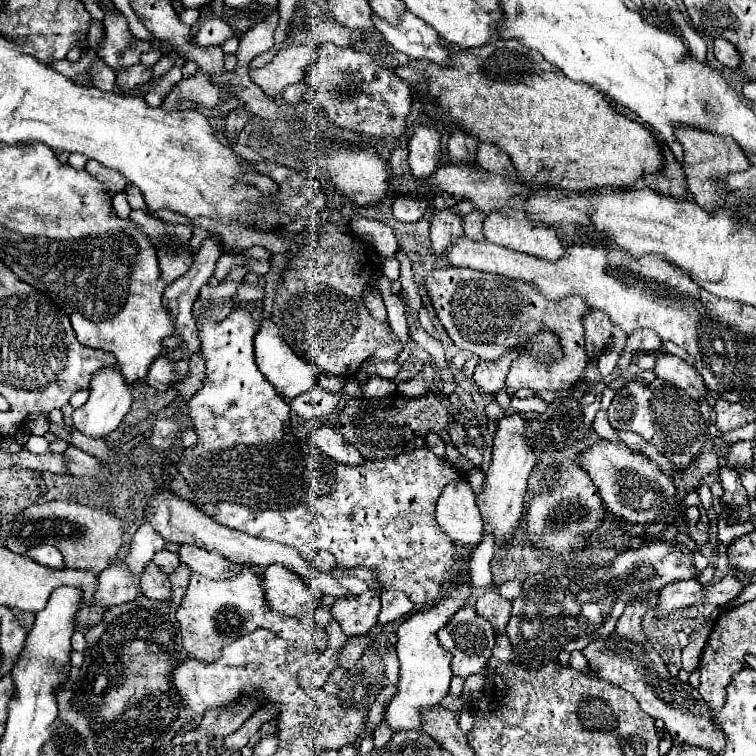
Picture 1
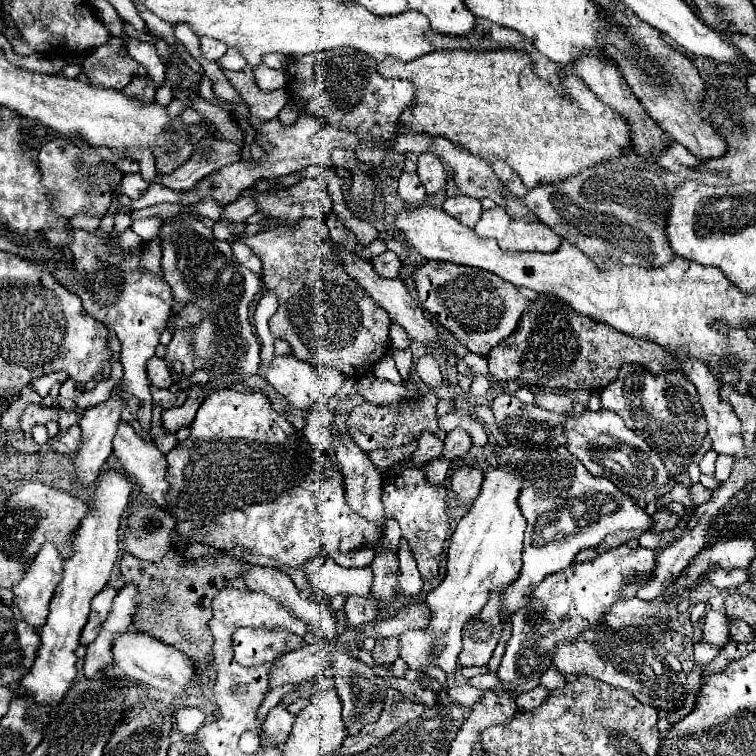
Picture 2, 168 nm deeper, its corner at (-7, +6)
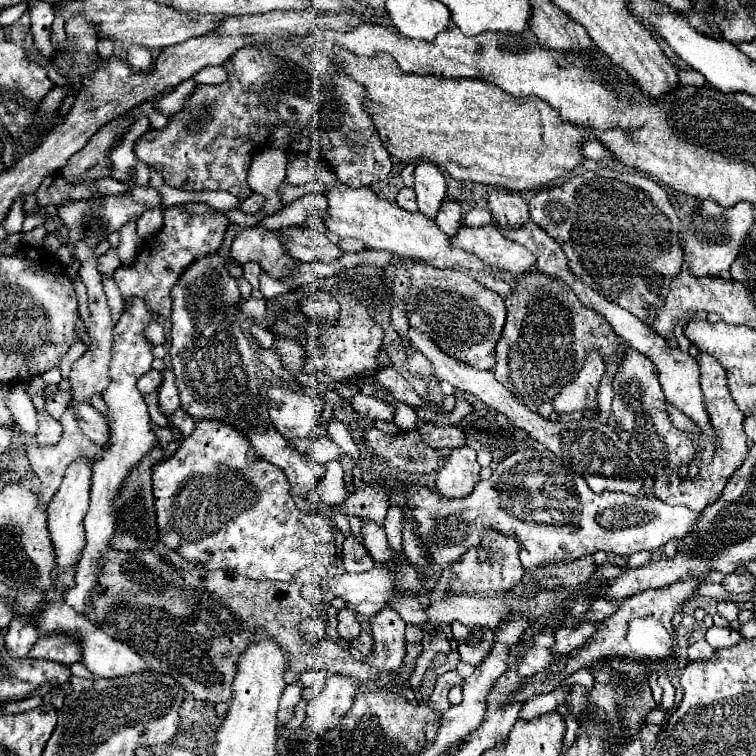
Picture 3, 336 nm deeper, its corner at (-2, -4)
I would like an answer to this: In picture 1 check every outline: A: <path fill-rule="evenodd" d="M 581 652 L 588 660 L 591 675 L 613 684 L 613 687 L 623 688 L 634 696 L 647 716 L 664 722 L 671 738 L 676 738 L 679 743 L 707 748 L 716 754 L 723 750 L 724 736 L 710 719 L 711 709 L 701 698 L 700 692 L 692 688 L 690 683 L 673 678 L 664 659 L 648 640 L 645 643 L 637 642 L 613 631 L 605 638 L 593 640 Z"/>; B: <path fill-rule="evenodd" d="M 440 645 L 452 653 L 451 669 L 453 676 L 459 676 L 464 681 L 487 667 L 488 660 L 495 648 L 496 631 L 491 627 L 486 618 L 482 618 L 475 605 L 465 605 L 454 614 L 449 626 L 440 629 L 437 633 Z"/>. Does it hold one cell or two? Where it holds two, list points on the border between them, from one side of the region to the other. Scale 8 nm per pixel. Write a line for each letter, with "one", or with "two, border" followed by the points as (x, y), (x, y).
A: one
B: one

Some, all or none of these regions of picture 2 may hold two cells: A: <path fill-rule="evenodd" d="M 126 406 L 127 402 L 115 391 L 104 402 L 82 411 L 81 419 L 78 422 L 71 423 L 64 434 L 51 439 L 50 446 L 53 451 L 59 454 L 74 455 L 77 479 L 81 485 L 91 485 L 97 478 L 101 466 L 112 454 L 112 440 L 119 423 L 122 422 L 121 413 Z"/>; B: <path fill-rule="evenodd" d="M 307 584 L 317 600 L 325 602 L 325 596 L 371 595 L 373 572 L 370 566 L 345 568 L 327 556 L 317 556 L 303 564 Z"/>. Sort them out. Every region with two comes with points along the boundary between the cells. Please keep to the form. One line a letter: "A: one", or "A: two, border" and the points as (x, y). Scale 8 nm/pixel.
A: two, border (77, 422), (80, 431), (80, 443), (74, 455)
B: one

